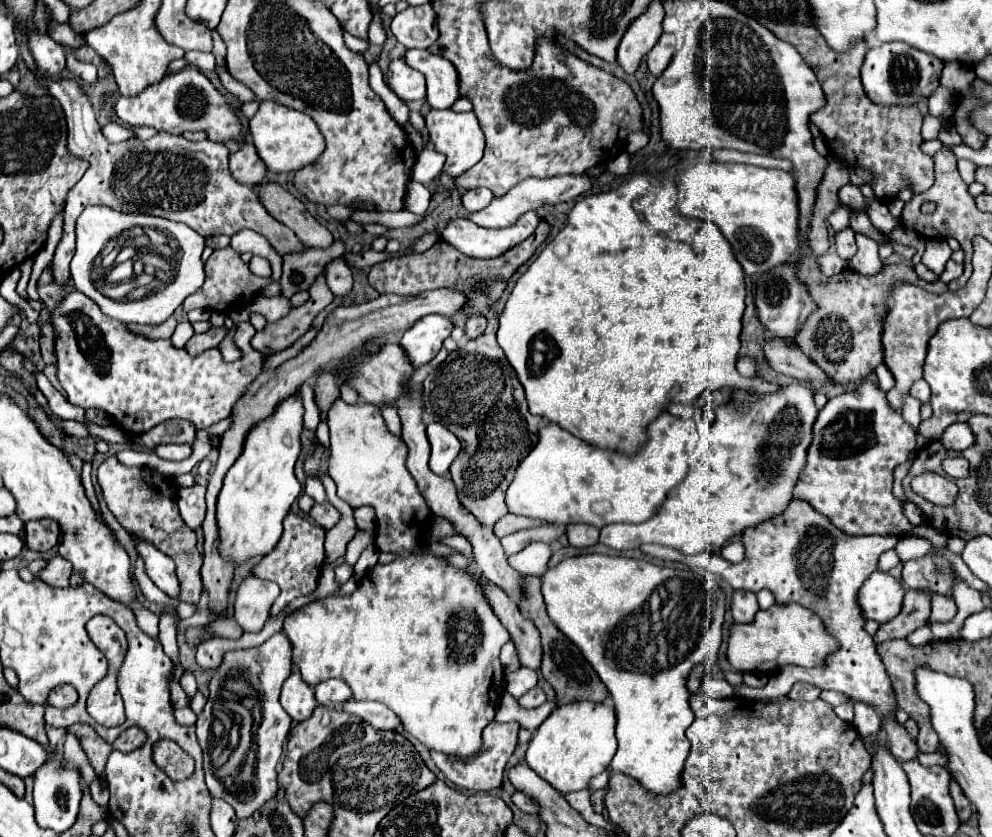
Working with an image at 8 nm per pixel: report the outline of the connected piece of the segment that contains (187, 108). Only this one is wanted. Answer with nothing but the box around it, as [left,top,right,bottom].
[115,66,243,142]

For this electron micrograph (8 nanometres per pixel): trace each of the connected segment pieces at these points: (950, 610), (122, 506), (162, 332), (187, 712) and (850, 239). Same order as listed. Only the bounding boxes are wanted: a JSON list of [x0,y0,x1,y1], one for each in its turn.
[[931,594,957,622],[97,456,201,604],[127,318,175,338],[173,706,197,726],[835,228,857,260]]

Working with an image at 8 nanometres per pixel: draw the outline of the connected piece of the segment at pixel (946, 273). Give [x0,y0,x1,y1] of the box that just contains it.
[939,260,963,284]

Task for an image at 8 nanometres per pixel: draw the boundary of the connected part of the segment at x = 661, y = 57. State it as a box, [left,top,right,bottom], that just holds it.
[647,34,675,76]

